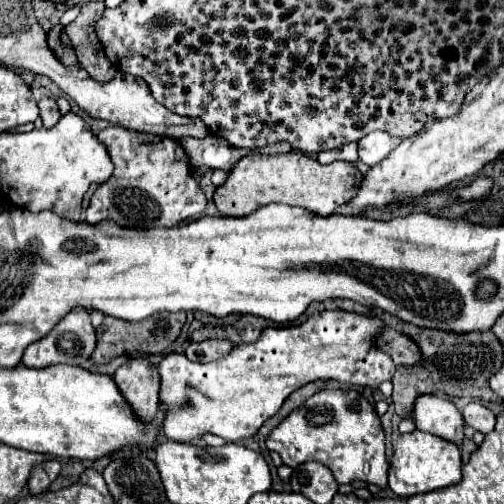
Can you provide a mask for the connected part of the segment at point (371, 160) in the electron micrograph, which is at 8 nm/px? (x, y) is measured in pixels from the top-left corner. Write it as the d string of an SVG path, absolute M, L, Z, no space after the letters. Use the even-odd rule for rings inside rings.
M372 131L370 135L366 135L358 141L360 161L370 167L380 163L390 151L392 151L392 137L386 135L384 131Z

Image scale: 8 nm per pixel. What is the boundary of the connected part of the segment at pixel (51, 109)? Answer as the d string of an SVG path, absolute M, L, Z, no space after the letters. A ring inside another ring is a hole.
M44 97L38 101L38 107L40 107L40 117L44 121L44 127L54 127L58 123L58 119L62 117L60 111L58 111L58 105L54 99L50 97Z

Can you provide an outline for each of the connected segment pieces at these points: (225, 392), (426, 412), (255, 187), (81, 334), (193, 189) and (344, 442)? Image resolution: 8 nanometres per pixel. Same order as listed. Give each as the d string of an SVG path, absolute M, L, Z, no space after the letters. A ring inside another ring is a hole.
M334 309L314 313L294 327L266 327L256 343L238 345L220 361L194 363L184 353L170 353L158 365L160 403L166 407L162 431L182 443L200 439L204 433L238 441L252 437L292 391L310 381L336 379L378 387L396 371L392 357L374 345L382 327L378 319Z
M422 395L414 405L414 421L420 431L442 437L450 443L460 445L464 439L462 413L450 399L438 395Z
M300 151L278 155L248 155L232 167L228 181L216 187L214 203L222 215L230 217L250 215L258 207L268 203L296 205L324 217L332 215L336 207L344 205L350 199L350 195L354 195L360 179L362 175L350 163L334 161L330 165L322 165Z
M74 309L70 311L46 337L40 341L34 341L26 347L22 355L22 365L26 367L48 367L54 363L70 363L70 365L86 365L90 355L96 349L96 333L90 325L90 315L86 309Z
M110 125L98 133L114 163L108 181L100 183L86 209L88 223L114 219L122 227L174 227L192 217L202 217L206 195L190 173L190 163L178 141L170 137L136 133L118 125Z
M324 389L306 399L300 409L294 409L280 425L276 425L266 437L266 447L276 451L284 465L298 467L306 461L318 461L326 465L338 483L366 481L378 487L386 487L386 441L384 429L376 409L358 393L342 389Z

